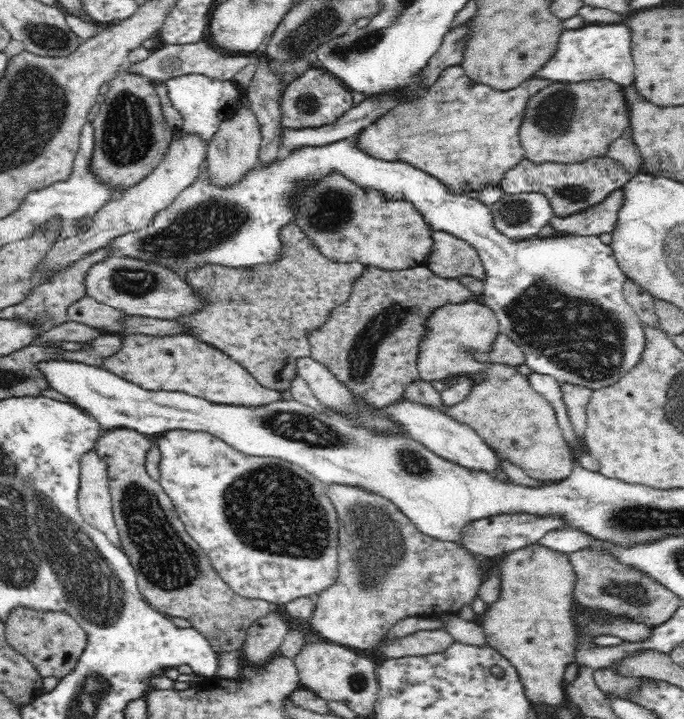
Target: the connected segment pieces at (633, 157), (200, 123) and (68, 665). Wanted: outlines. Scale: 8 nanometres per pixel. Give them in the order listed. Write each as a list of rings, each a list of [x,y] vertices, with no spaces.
[[[626,97],[623,98],[623,112],[625,112],[625,118],[627,118],[627,125],[617,137],[610,139],[605,144],[603,154],[606,158],[617,162],[630,174],[644,174],[646,172],[644,170],[646,159],[644,159],[644,153],[640,151],[640,147],[638,147],[634,138],[634,129],[632,129],[630,122],[632,103]]]
[[[201,74],[172,78],[164,85],[170,106],[183,120],[182,128],[186,131],[198,131],[208,140],[217,131],[217,126],[234,111],[239,99],[238,87],[231,81],[220,82],[216,78],[208,78]]]
[[[16,605],[6,615],[5,634],[10,645],[26,655],[42,676],[60,678],[71,671],[86,642],[86,633],[69,614],[53,610],[39,611],[32,607]]]

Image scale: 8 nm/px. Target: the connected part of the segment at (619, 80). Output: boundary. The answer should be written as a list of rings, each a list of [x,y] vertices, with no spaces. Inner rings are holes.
[[[626,22],[605,25],[585,25],[580,29],[565,30],[558,54],[537,76],[558,82],[609,82],[623,91],[631,86],[635,64],[632,56],[634,29]]]

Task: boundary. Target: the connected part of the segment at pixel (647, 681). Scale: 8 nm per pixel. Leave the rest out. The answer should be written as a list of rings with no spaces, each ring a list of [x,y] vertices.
[[[616,665],[593,670],[596,684],[616,700],[636,703],[646,686],[660,688],[662,681],[642,675],[626,675]]]

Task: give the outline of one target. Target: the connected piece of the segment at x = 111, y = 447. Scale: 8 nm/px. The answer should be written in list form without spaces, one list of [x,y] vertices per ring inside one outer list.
[[[113,429],[103,434],[95,450],[110,463],[108,475],[110,475],[113,518],[120,533],[121,546],[124,546],[124,552],[136,571],[138,588],[149,605],[159,613],[185,620],[209,642],[216,656],[226,656],[226,654],[238,656],[240,652],[244,653],[244,648],[248,644],[250,625],[274,608],[274,604],[262,599],[240,596],[218,574],[208,552],[200,548],[200,544],[188,533],[185,523],[179,518],[172,497],[168,496],[158,481],[148,475],[146,458],[148,452],[154,450],[154,442],[150,442],[145,435],[130,429]]]

